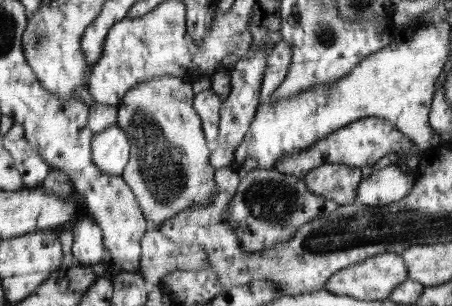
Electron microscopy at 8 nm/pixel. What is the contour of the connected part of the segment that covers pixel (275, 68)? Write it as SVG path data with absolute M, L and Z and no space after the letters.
M283 38L274 45L268 56L268 67L260 89L261 104L269 101L269 96L284 83L284 77L291 69L292 55L292 47Z

